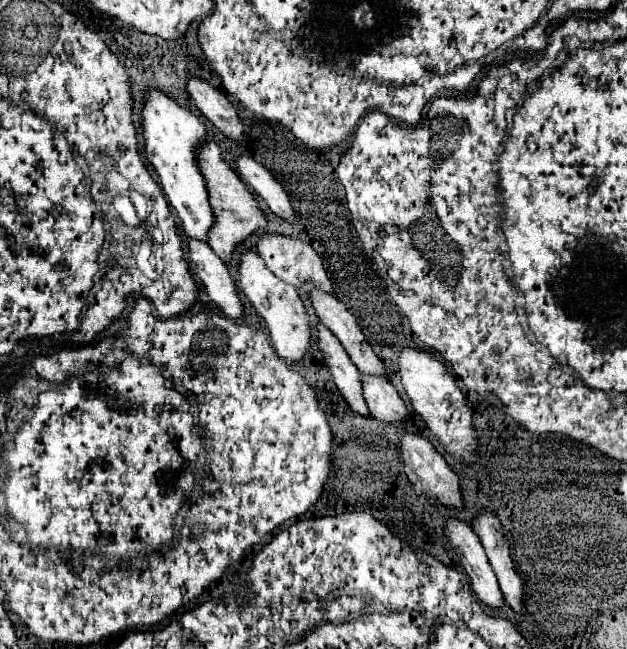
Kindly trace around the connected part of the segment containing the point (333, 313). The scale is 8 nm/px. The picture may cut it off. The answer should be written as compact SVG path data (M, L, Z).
M314 291L312 305L314 305L320 321L342 343L342 347L346 349L346 353L350 355L354 365L360 369L360 373L374 375L374 377L388 377L384 363L372 351L372 347L368 345L354 315L344 307L344 303L340 299L336 299L334 295L326 295L322 291Z

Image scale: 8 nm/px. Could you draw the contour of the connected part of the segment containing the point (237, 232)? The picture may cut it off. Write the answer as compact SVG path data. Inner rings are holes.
M208 141L202 147L200 167L202 167L202 175L206 177L210 203L214 207L214 217L216 217L216 223L210 231L210 247L226 265L230 265L234 249L240 243L244 243L250 235L262 233L266 229L266 217L264 217L262 209L258 207L250 189L242 183L242 179L236 175L236 171L230 167L230 163L224 161L222 151L214 141Z

